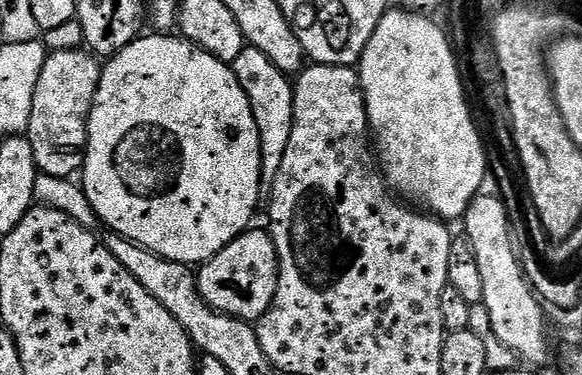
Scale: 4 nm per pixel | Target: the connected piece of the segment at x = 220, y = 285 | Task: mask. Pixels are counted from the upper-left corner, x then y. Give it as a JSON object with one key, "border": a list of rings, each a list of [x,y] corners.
{"border":[[[255,226],[241,233],[233,242],[229,242],[229,246],[225,246],[225,250],[221,250],[213,259],[202,265],[198,269],[197,275],[199,293],[210,308],[238,320],[259,321],[269,310],[269,306],[277,294],[277,282],[279,281],[279,255],[270,231],[263,229],[262,232],[258,226]]]}

